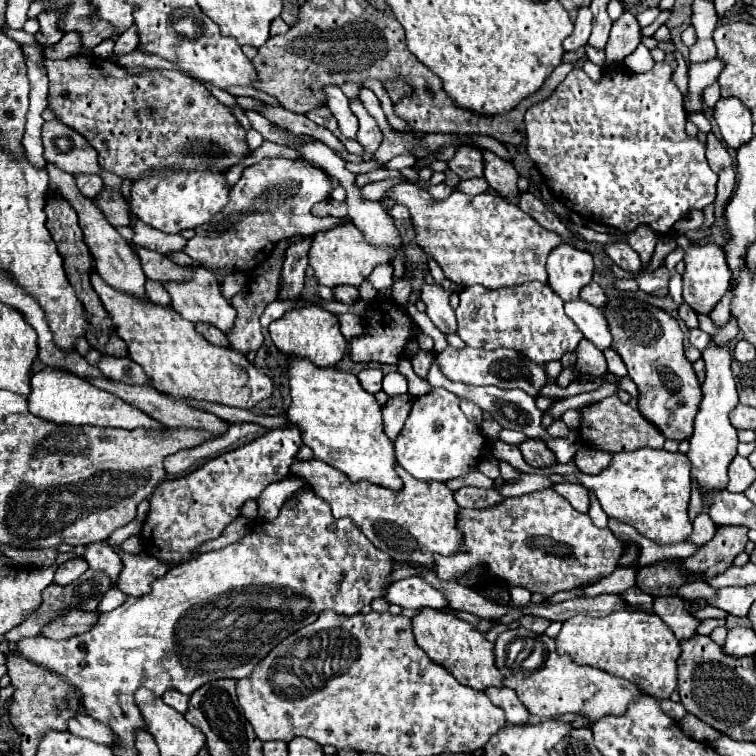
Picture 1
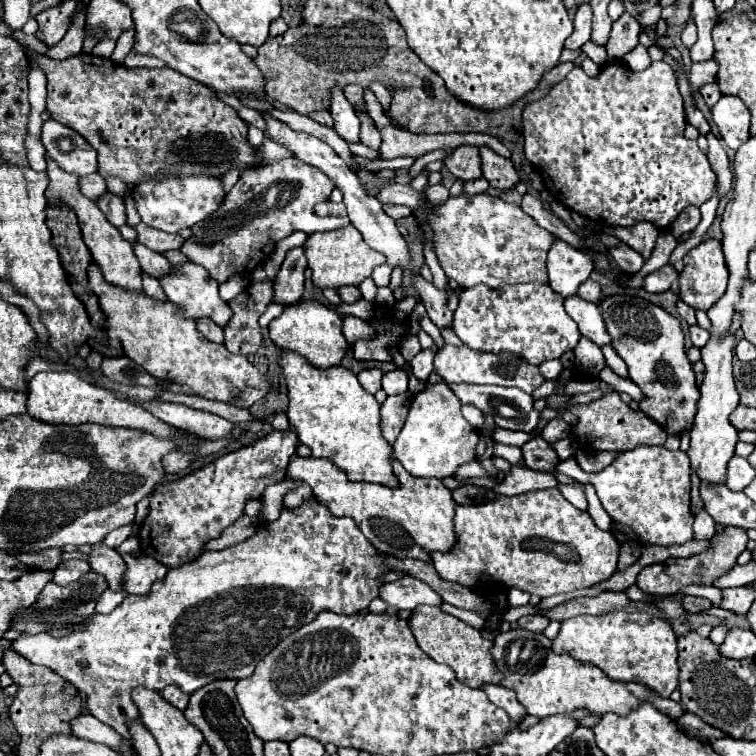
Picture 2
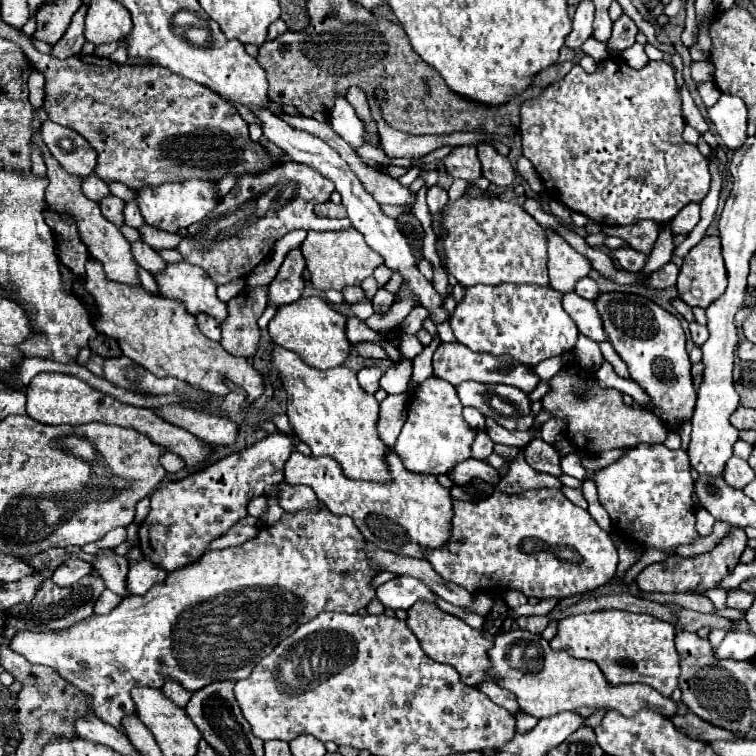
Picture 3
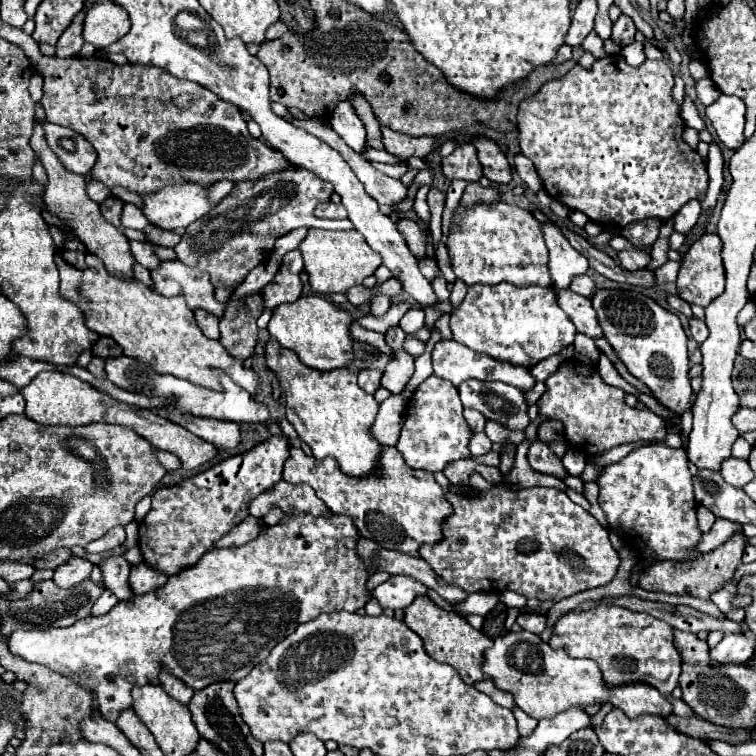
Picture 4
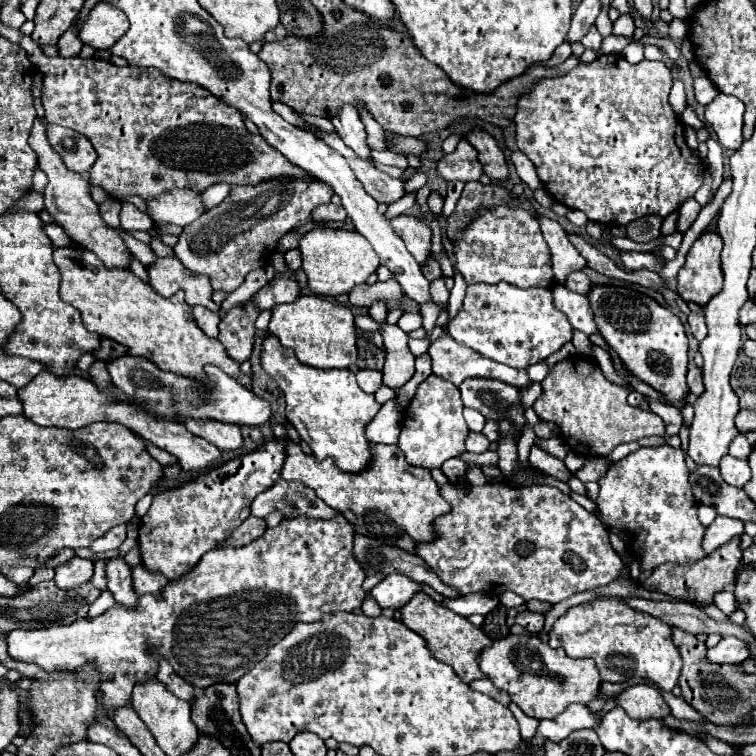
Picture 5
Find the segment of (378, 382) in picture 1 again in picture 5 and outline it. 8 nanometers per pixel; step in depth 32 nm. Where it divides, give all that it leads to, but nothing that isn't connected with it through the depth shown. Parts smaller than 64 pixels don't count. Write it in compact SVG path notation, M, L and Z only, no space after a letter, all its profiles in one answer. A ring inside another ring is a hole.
M368 368L358 370L356 378L358 378L358 386L368 394L374 394L382 386L382 372L380 370L368 370Z

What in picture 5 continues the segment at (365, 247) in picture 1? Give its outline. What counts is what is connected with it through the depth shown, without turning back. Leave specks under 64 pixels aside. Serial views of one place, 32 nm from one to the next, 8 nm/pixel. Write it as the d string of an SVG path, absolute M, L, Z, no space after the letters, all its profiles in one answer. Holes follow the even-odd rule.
M314 228L300 240L300 252L304 260L302 270L308 276L308 286L312 294L318 296L348 294L354 286L364 284L366 278L380 266L378 254L356 230Z

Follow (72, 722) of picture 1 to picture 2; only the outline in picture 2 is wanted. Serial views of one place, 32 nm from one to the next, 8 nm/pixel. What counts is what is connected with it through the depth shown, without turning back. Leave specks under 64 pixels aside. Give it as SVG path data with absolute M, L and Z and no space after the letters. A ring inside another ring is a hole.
M80 714L70 722L72 734L78 738L88 738L92 742L98 744L106 744L112 746L118 752L124 752L130 748L130 744L126 740L122 740L120 734L116 734L114 728L108 728L106 724L102 724L100 720L96 720L92 714Z

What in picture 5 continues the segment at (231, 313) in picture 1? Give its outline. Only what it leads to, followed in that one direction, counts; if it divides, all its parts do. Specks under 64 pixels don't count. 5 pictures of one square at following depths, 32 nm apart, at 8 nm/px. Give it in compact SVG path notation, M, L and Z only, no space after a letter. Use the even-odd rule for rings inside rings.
M158 258L152 270L148 270L150 286L162 296L174 296L178 290L184 290L188 306L204 306L212 312L220 312L220 304L212 300L212 286L206 274L188 270L180 260Z

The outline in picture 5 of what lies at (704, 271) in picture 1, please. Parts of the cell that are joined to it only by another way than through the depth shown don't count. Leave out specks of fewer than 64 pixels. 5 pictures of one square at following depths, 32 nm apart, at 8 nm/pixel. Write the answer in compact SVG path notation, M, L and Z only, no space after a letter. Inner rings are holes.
M702 232L686 254L686 262L678 272L680 298L706 306L722 290L722 264L720 264L720 236L716 232Z

